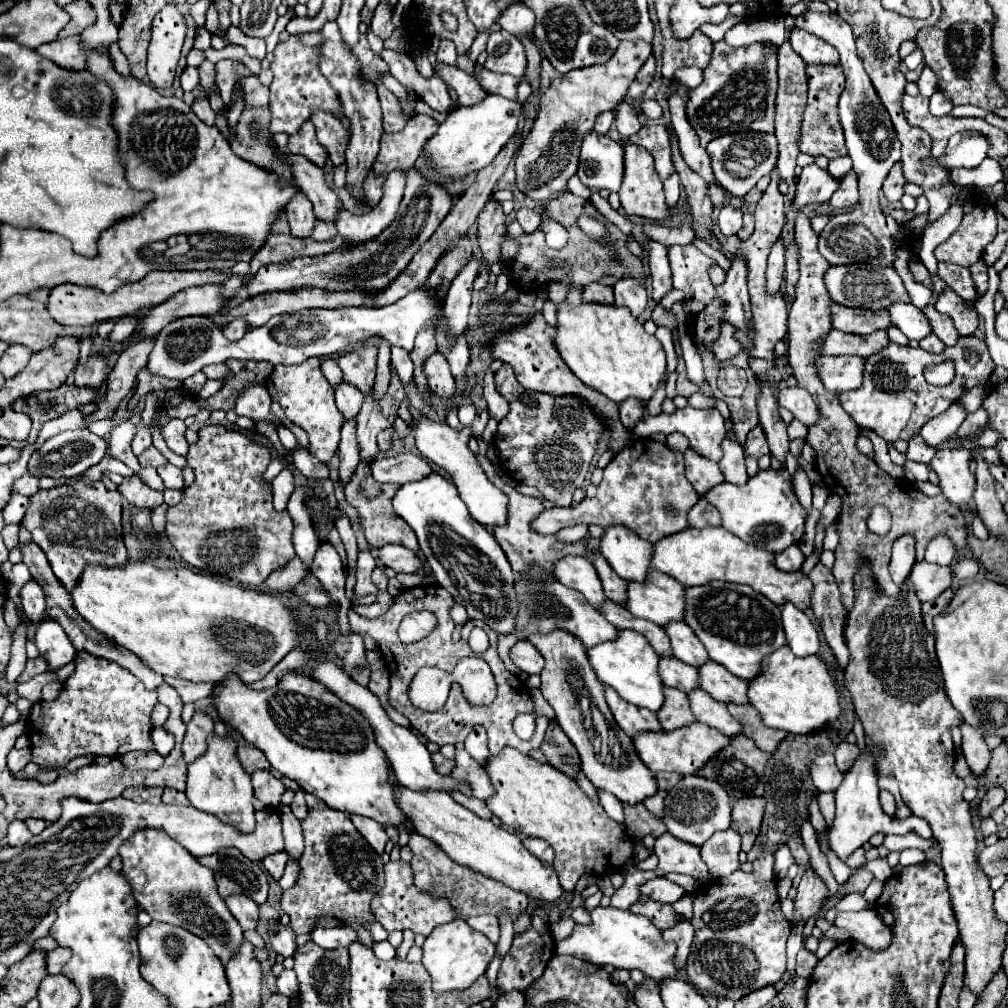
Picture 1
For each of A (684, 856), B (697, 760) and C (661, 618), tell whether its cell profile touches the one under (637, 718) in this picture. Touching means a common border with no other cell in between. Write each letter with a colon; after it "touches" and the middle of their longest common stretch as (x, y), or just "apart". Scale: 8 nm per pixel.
A: apart
B: touches (647, 731)
C: apart

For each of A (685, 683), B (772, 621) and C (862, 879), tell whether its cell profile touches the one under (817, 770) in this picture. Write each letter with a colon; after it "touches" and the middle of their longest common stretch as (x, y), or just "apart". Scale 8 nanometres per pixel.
A: apart
B: apart
C: apart

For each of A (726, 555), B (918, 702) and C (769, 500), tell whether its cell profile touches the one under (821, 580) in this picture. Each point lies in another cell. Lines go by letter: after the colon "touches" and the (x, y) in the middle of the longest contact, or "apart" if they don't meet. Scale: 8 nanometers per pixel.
A: touches (811, 590)
B: touches (845, 641)
C: apart

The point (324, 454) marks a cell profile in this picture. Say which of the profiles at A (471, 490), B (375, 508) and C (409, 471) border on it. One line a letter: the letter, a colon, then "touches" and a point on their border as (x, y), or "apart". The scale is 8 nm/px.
A: apart
B: apart
C: apart

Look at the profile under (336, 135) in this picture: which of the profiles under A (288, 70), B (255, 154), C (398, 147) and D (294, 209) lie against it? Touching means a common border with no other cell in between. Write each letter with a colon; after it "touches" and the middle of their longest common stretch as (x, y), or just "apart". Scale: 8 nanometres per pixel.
A: touches (322, 110)
B: apart
C: apart
D: apart

